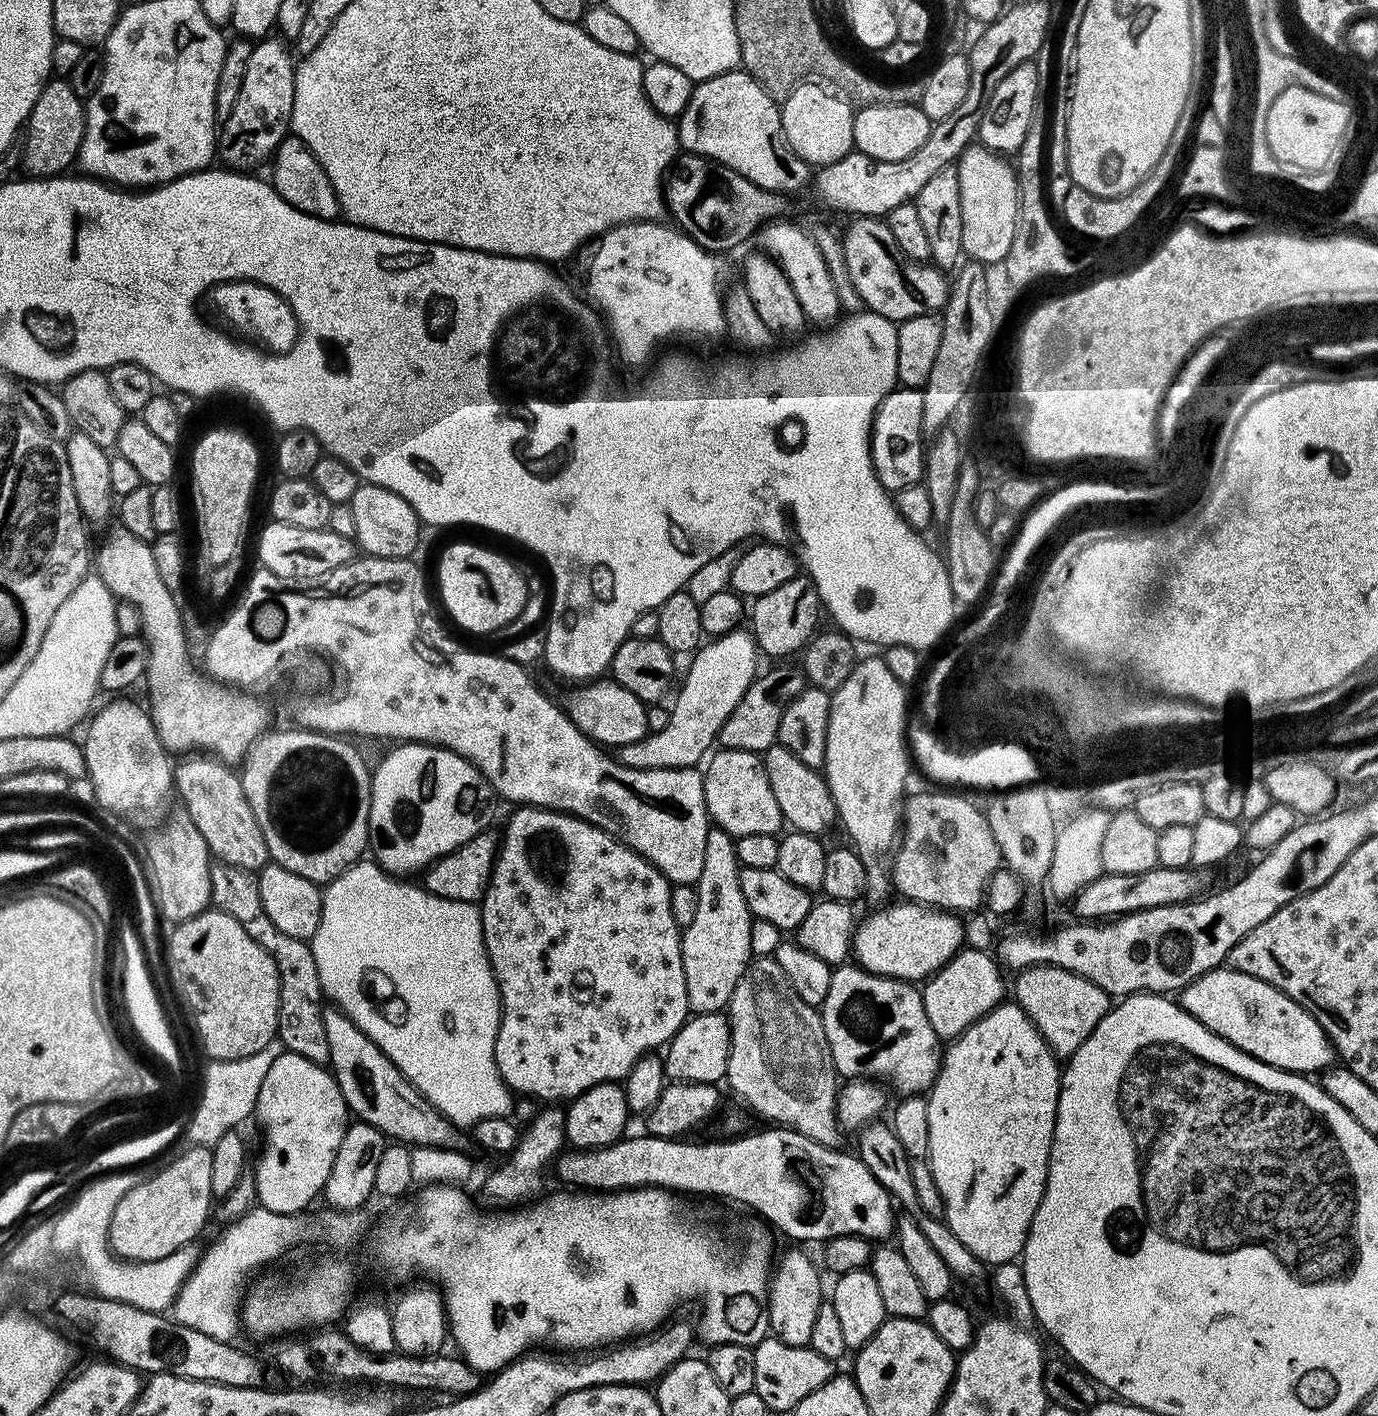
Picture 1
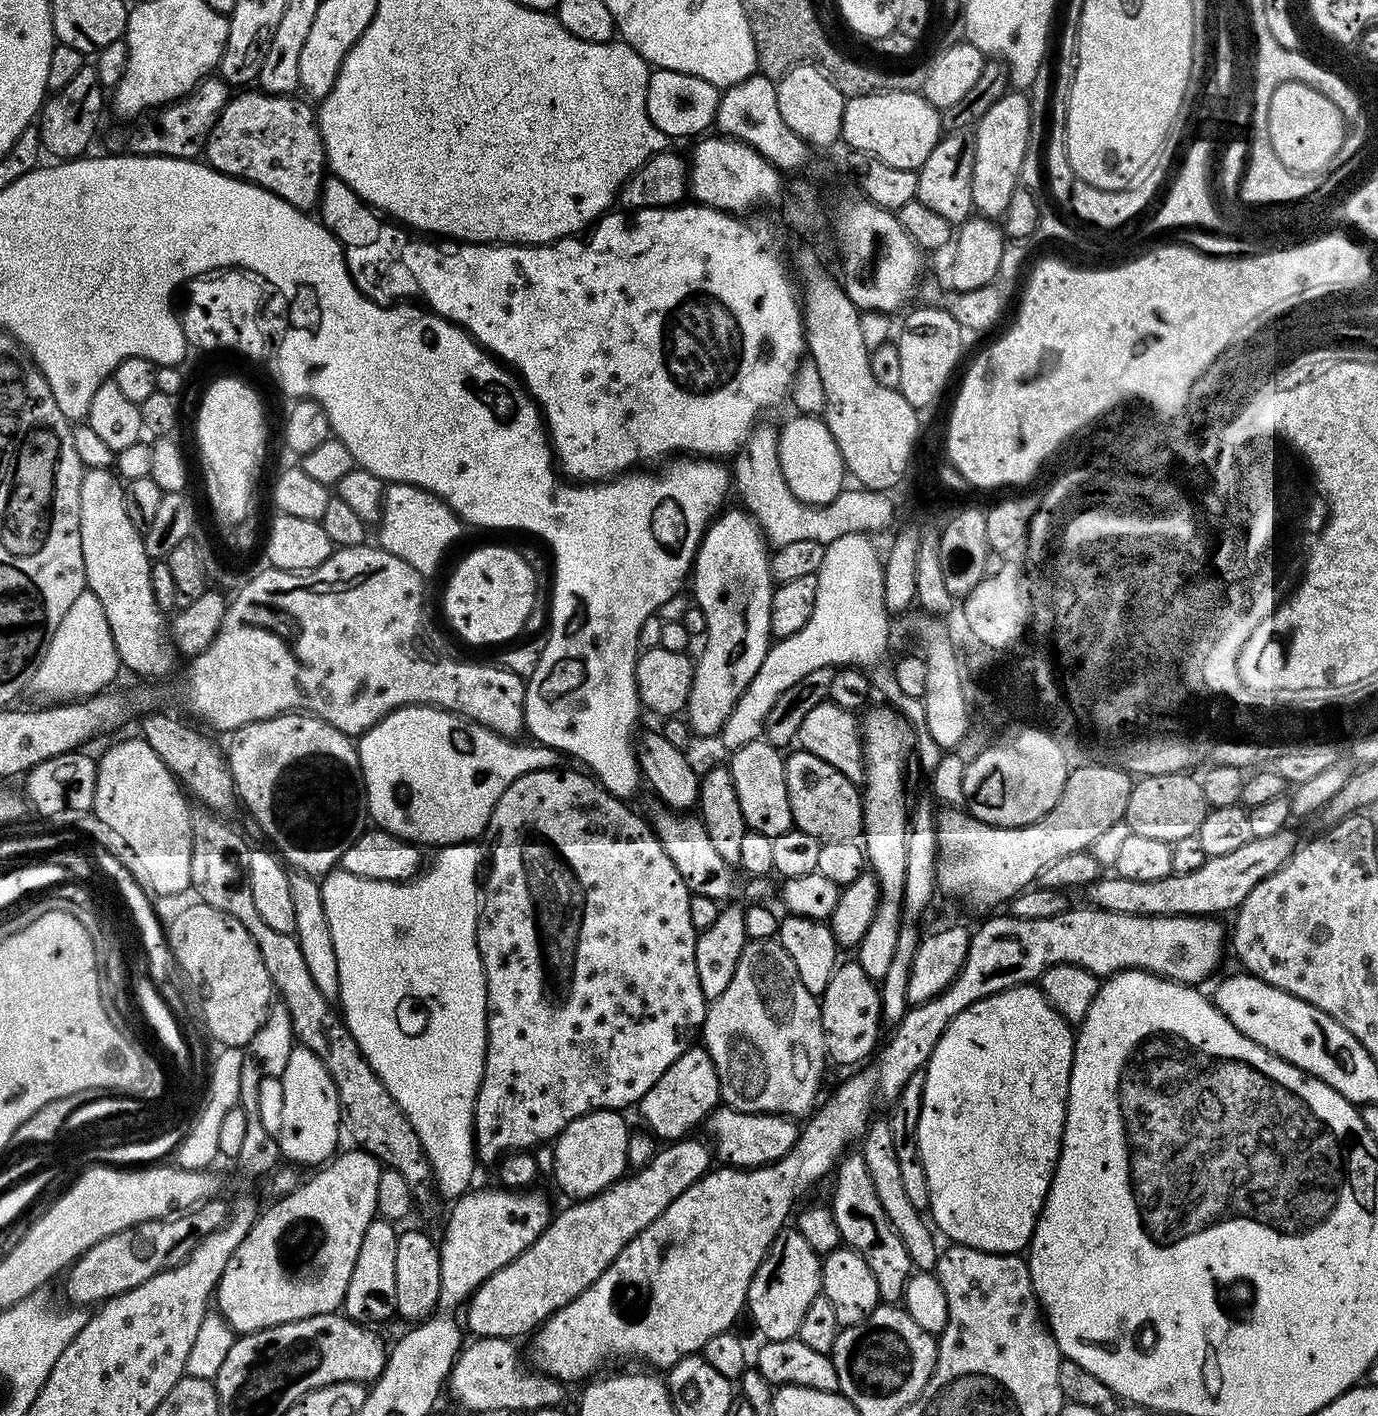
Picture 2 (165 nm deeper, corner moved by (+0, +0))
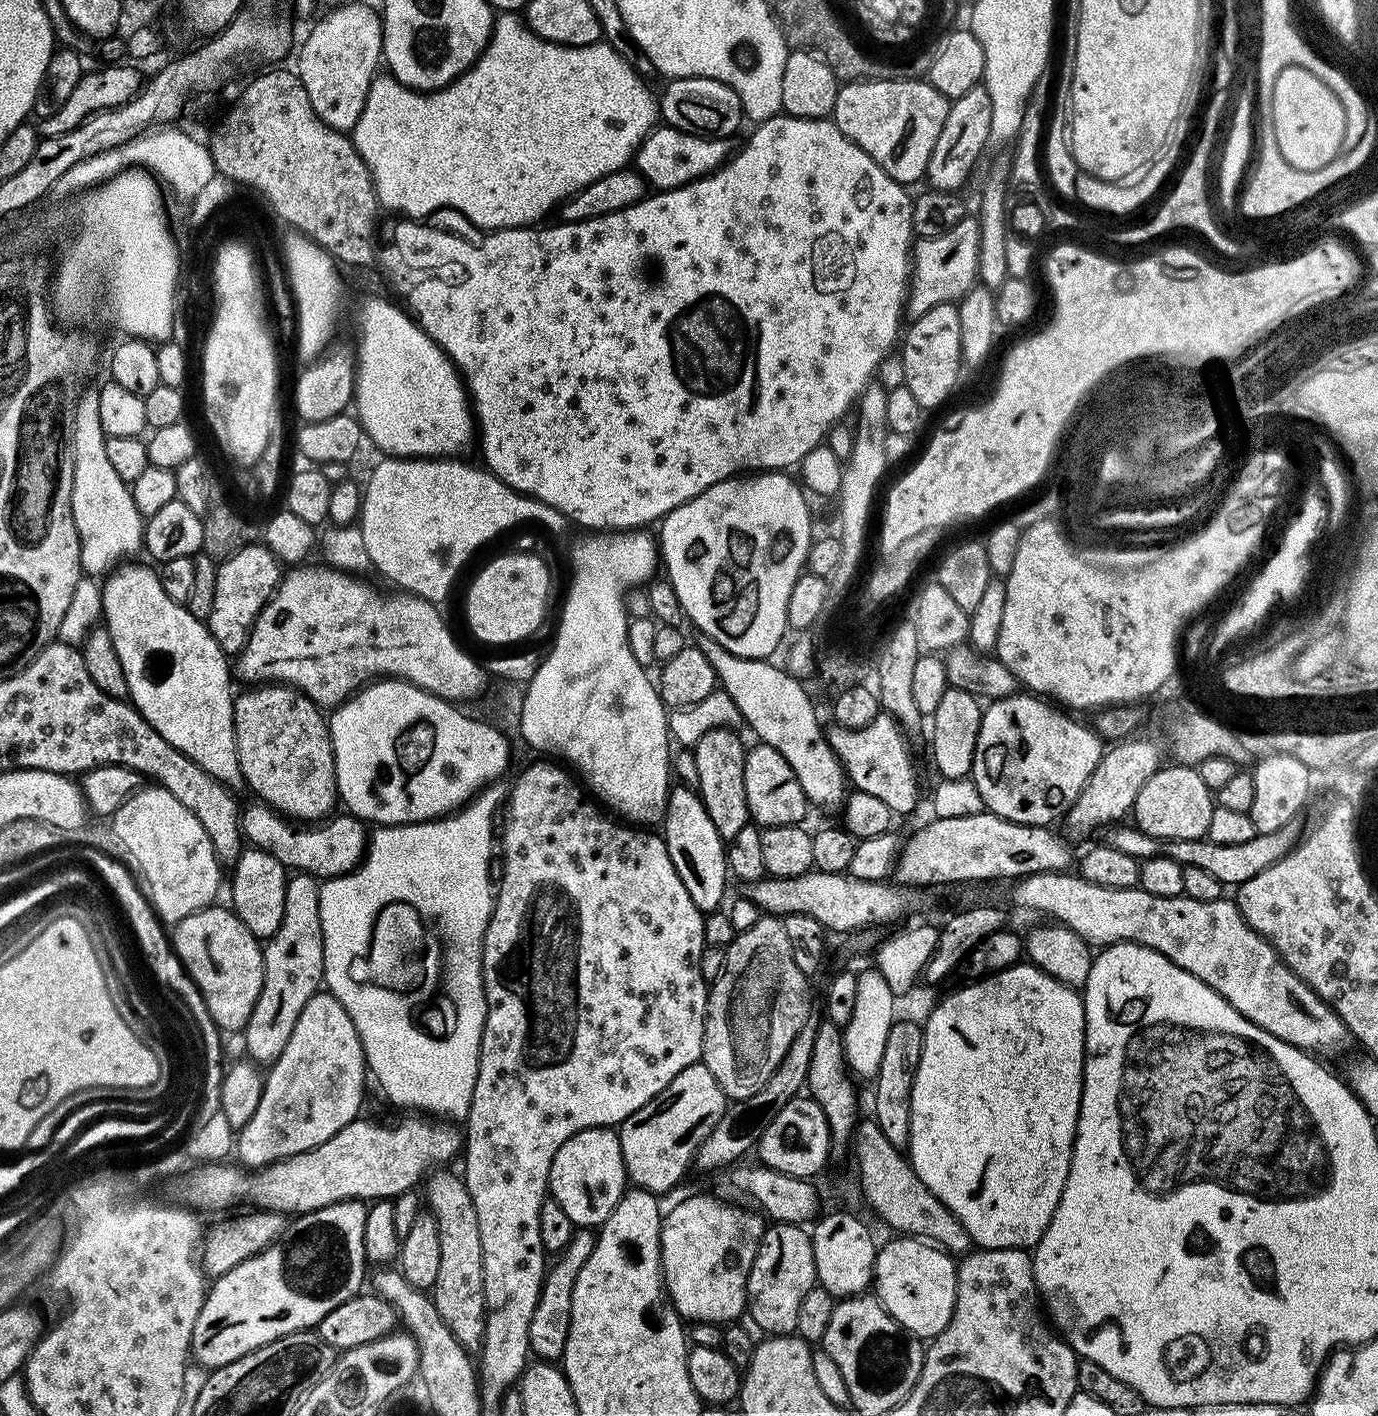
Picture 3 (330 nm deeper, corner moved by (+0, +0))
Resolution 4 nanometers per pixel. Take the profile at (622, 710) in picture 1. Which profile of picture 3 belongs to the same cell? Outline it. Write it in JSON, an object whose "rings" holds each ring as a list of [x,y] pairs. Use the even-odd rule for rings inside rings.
{"rings":[[[676,786],[669,791],[662,835],[670,862],[674,862],[674,870],[678,870],[678,878],[682,878],[682,886],[686,886],[694,906],[705,914],[717,911],[725,903],[724,891],[730,881],[728,853],[726,841],[718,834],[714,822],[710,822],[710,814],[706,814],[706,806],[700,801],[697,789]]]}

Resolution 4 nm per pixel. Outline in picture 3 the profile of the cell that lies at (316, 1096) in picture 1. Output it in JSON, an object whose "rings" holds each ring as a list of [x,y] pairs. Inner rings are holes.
{"rings":[[[316,992],[302,1006],[286,1050],[267,1069],[258,1110],[235,1137],[234,1152],[240,1155],[239,1163],[260,1170],[334,1138],[342,1126],[361,1115],[364,1076],[366,1080],[364,1047],[350,1014],[331,992]]]}

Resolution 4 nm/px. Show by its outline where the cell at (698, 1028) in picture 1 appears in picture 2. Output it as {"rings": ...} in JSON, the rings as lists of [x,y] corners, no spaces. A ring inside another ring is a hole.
{"rings":[[[690,1046],[646,1090],[646,1094],[640,1099],[638,1111],[644,1119],[643,1127],[651,1132],[660,1142],[671,1142],[685,1139],[699,1123],[707,1121],[708,1117],[716,1111],[721,1103],[720,1083],[718,1082],[718,1070],[714,1066],[714,1058],[710,1058],[707,1048],[703,1046]]]}

